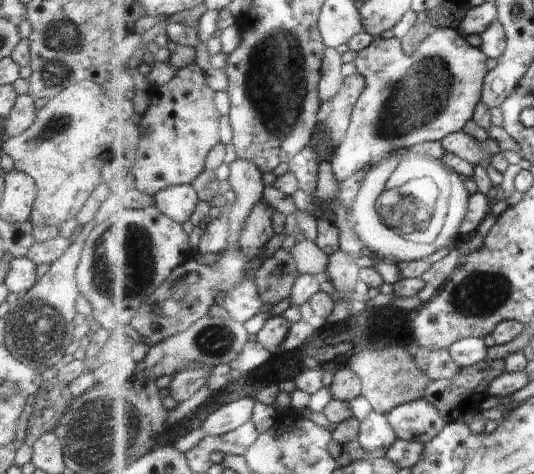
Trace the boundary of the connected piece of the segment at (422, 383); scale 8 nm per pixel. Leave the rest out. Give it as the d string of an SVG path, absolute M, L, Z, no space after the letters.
M388 348L382 352L362 352L352 358L350 365L363 381L363 396L377 412L388 415L406 402L424 398L426 388L430 386L430 376L420 370L416 358L404 348Z

